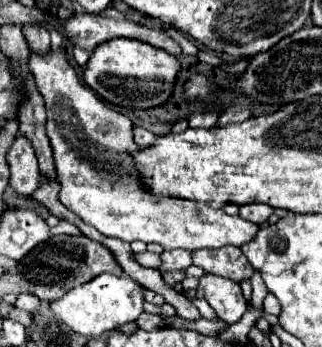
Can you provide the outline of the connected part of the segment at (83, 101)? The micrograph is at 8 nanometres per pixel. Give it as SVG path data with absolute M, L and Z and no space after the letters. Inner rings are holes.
M49 49L47 53L31 51L29 71L35 77L47 111L45 127L61 183L59 201L75 211L85 223L107 237L117 237L127 243L159 243L163 249L197 251L203 247L241 247L253 241L259 225L249 223L239 215L231 217L223 209L213 209L197 201L147 195L129 155L139 151L133 143L131 119L101 101L95 91L77 77L61 49Z

